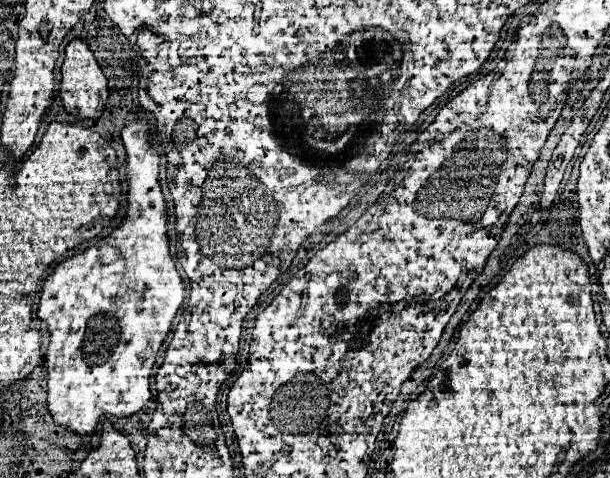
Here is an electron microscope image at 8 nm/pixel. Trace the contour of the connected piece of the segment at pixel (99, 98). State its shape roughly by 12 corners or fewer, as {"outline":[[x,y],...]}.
{"outline":[[85,41],[61,67],[61,101],[73,117],[99,119],[107,79]]}

